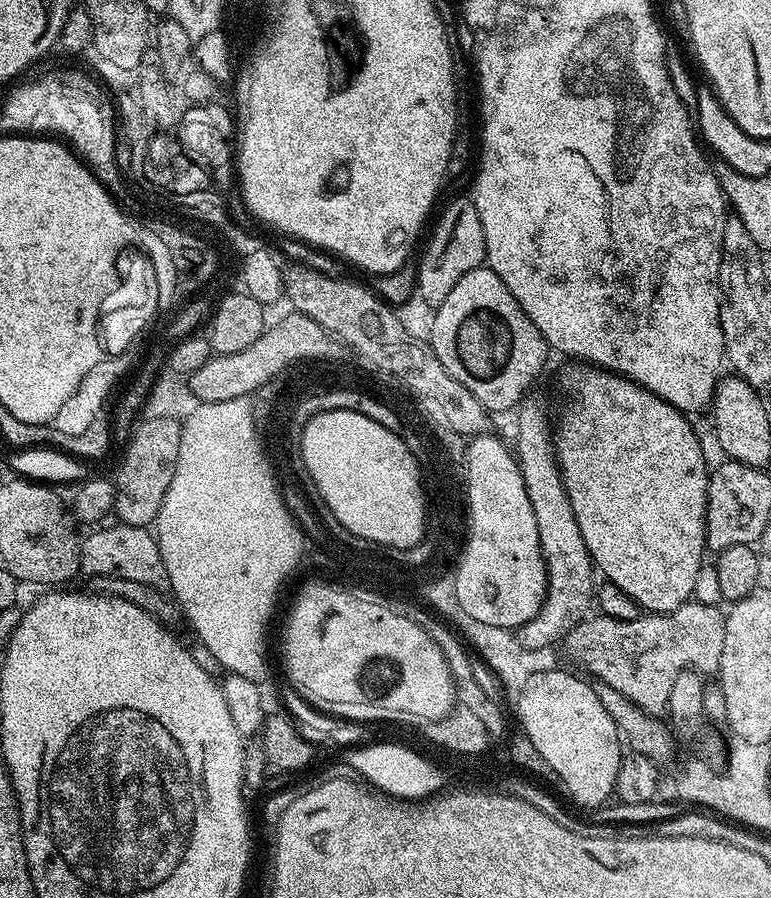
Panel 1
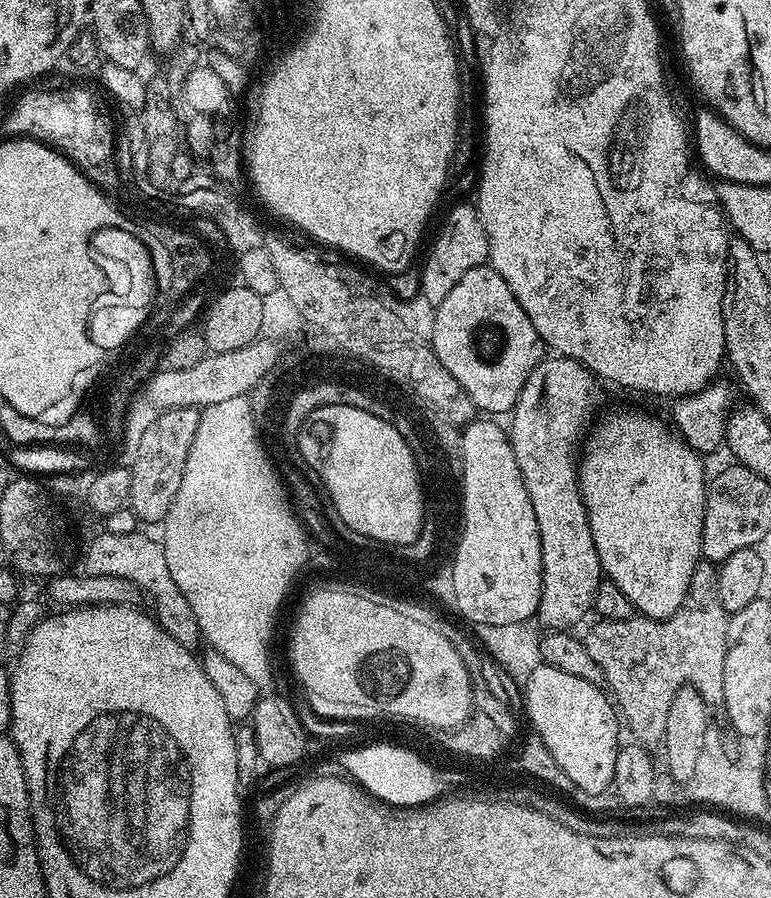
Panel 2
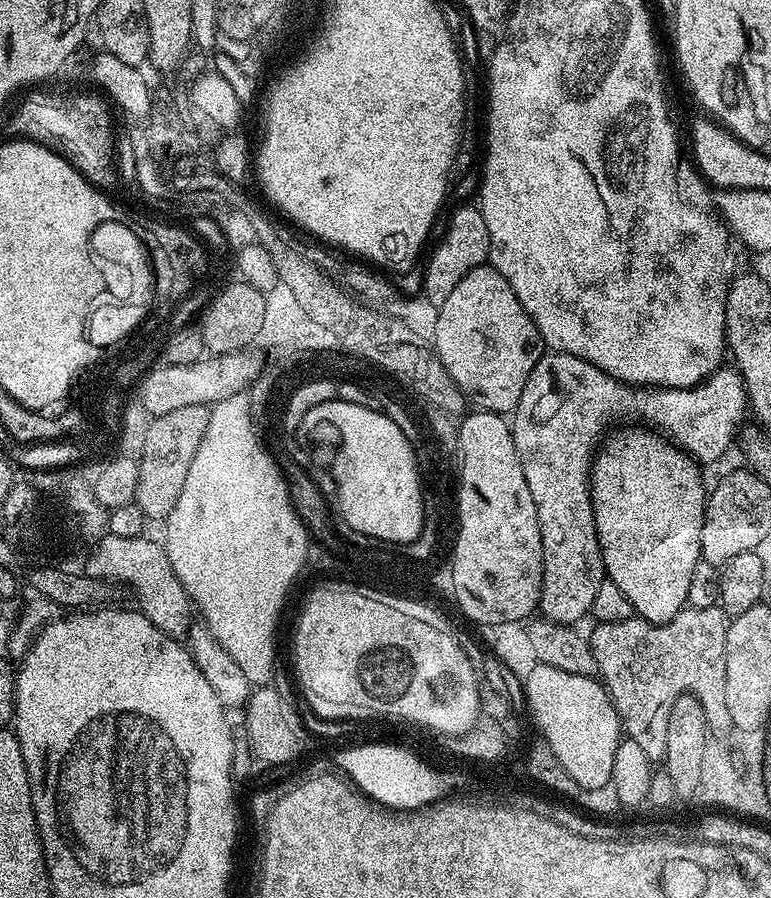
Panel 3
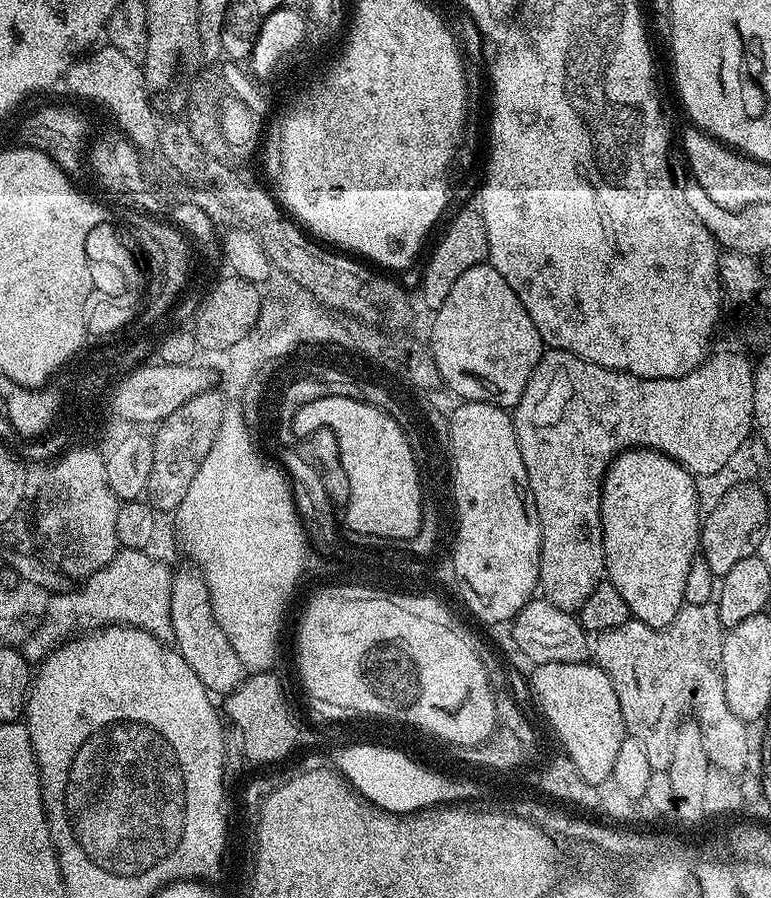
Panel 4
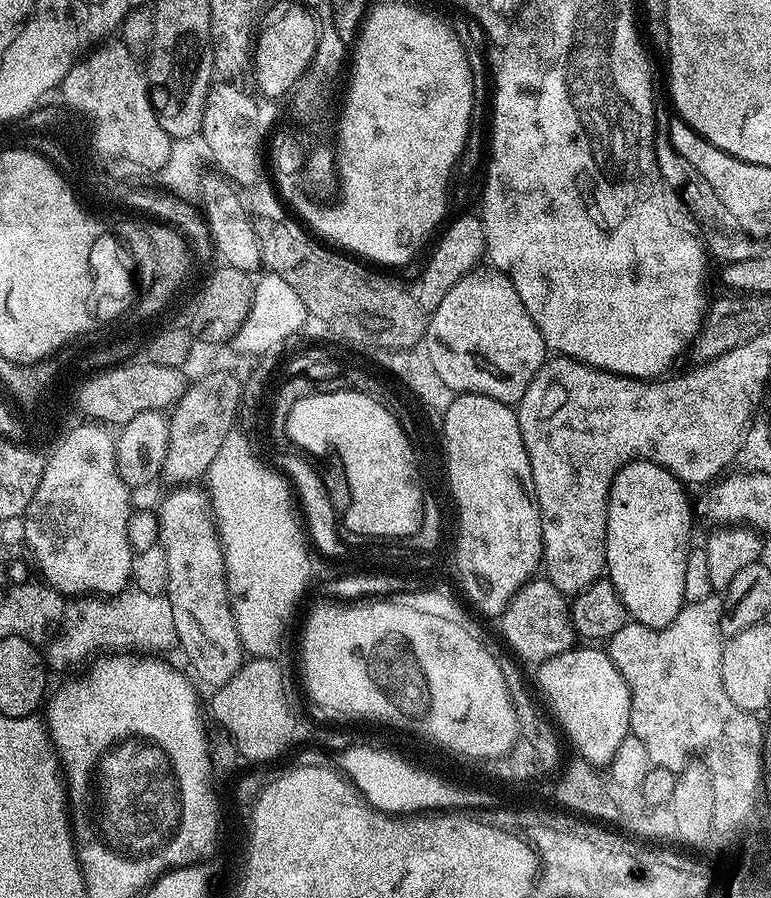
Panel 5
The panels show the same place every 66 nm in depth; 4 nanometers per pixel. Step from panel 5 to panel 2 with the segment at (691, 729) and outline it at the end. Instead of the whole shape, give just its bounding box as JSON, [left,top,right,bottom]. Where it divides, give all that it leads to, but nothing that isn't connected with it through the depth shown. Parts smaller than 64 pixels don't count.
[582,606,729,750]

